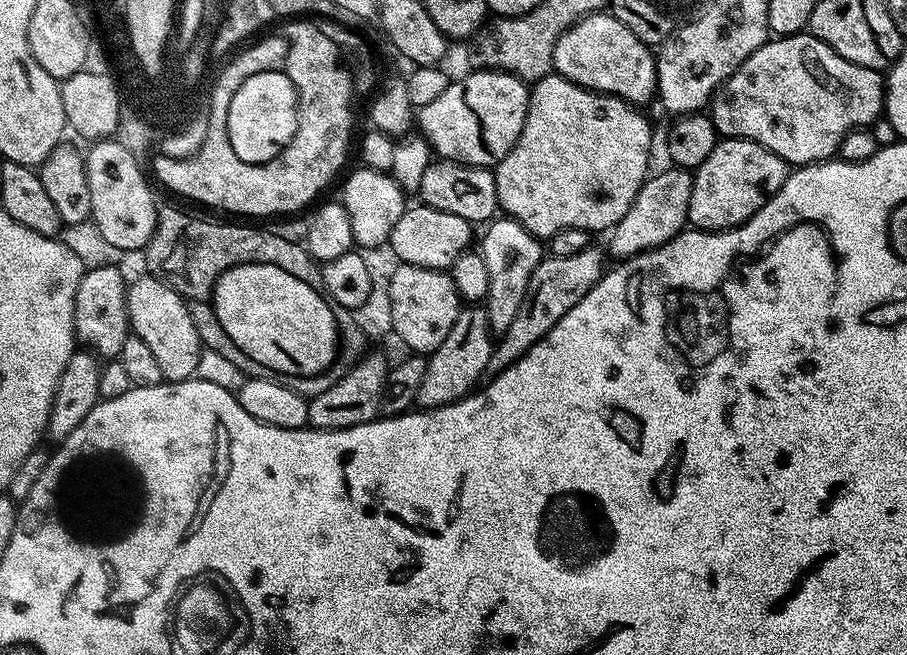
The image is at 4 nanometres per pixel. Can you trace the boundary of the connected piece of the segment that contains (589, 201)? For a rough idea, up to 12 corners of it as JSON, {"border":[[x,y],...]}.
{"border":[[535,81],[494,168],[538,238],[611,230],[650,175],[622,98]]}

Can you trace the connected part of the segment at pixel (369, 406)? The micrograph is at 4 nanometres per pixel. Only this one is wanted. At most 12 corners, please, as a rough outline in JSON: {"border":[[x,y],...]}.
{"border":[[376,352],[308,400],[318,430],[381,415],[390,360]]}

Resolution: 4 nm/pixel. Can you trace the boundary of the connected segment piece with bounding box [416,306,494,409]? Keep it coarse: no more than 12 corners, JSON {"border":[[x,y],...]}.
{"border":[[483,307],[461,309],[427,357],[417,405],[461,400],[494,349]]}

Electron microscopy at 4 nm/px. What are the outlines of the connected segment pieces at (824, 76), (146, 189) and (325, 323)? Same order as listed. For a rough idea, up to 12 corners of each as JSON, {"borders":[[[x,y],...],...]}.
{"borders":[[[811,32],[769,39],[710,101],[790,166],[839,153],[885,77]],[[87,149],[91,223],[112,248],[147,248],[158,203],[137,153]],[[239,264],[210,303],[274,374],[336,360],[332,304],[278,266]]]}

